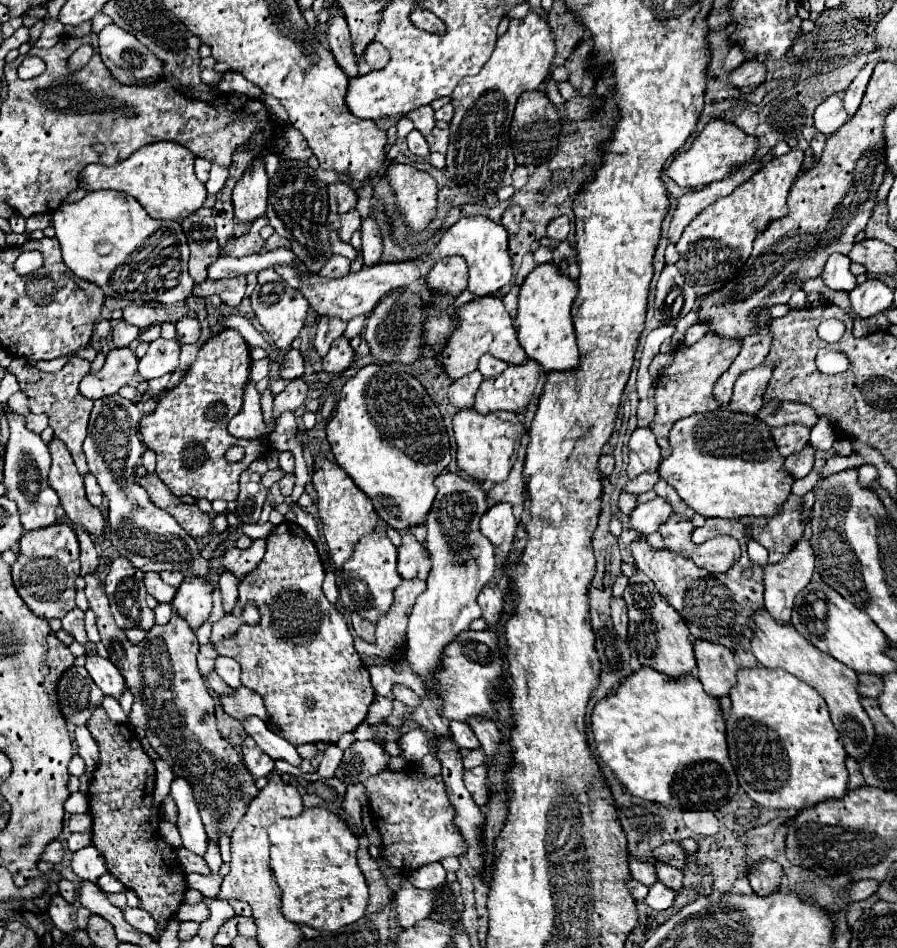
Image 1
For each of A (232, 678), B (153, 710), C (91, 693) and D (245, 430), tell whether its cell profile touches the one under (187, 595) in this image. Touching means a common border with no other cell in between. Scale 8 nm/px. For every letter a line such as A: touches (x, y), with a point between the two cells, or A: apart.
A: apart
B: touches (184, 619)
C: apart
D: apart

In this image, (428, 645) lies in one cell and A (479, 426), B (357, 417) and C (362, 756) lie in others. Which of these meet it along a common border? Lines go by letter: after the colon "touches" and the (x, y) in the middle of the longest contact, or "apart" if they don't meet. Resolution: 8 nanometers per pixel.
A: touches (473, 478)
B: touches (435, 496)
C: apart

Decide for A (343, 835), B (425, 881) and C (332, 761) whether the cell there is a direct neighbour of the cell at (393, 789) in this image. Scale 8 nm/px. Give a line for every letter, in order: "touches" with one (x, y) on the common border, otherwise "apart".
A: apart
B: touches (422, 865)
C: apart

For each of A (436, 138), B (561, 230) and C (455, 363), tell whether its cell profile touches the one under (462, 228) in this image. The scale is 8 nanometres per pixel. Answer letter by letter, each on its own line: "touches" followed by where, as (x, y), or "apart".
A: apart
B: apart
C: touches (484, 295)

